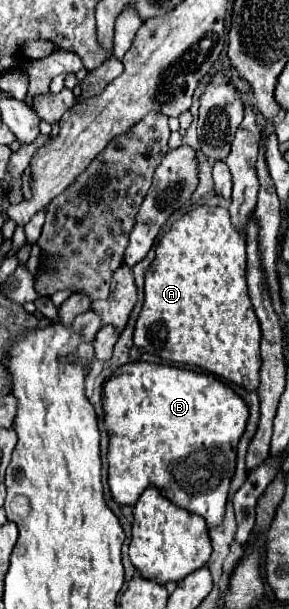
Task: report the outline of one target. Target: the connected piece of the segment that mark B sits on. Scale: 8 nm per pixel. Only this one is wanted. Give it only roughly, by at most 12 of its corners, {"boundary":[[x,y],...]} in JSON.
{"boundary":[[128,363],[104,385],[108,485],[224,519],[246,403]]}

